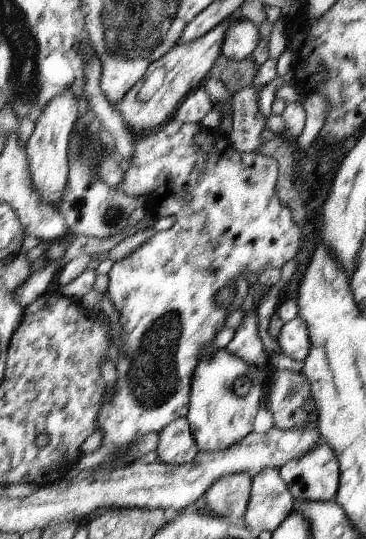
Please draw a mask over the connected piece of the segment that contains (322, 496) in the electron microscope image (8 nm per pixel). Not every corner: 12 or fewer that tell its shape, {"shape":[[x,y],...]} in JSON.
{"shape":[[323,440],[279,472],[295,499],[330,502],[341,475]]}

